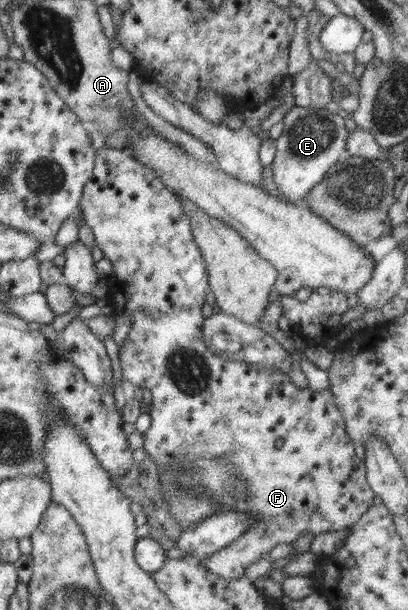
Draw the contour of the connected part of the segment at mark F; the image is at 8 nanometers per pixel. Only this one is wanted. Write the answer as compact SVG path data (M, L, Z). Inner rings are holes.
M108 146L103 149L97 149L94 159L94 170L88 177L83 195L80 201L80 210L82 218L86 225L91 228L94 235L94 243L101 249L105 258L113 263L113 277L123 285L129 293L129 301L115 303L114 307L121 309L131 317L130 331L119 352L119 363L124 379L128 383L133 383L141 389L150 389L152 395L149 415L151 416L151 425L144 433L144 451L149 453L149 457L159 465L175 466L178 471L178 477L172 481L178 488L193 488L198 496L210 502L215 500L220 503L222 511L237 510L247 512L252 517L250 528L233 543L217 553L211 554L209 559L200 561L203 568L209 572L223 578L225 581L239 580L245 576L245 570L263 556L271 551L272 547L281 544L291 544L297 540L303 533L323 533L326 531L339 531L350 528L371 506L374 505L373 498L376 493L369 487L366 480L366 467L364 460L355 455L352 439L349 437L345 427L345 420L341 410L335 403L330 388L325 388L321 392L313 392L309 386L298 388L285 372L273 370L273 368L259 368L257 365L251 365L243 361L231 361L227 358L215 355L210 349L207 349L203 339L202 327L206 318L203 317L201 309L205 303L205 297L210 291L208 286L208 273L206 265L198 245L195 243L189 216L185 214L177 194L166 187L163 180L147 166L135 161L125 150L112 149Z

